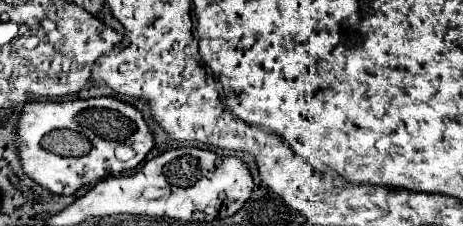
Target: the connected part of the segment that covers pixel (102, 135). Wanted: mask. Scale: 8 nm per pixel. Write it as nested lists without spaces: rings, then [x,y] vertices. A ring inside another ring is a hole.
[[[89,98],[89,100],[69,100],[69,102],[33,102],[27,104],[19,128],[17,128],[17,150],[23,160],[23,170],[43,188],[55,192],[55,194],[75,194],[83,186],[95,186],[97,182],[119,176],[123,170],[133,170],[155,146],[155,138],[147,122],[143,120],[141,112],[131,108],[125,108],[131,104],[123,104],[119,98]],[[55,128],[73,128],[77,132],[83,132],[93,148],[87,156],[81,158],[63,158],[51,152],[43,152],[41,138],[49,134]],[[127,144],[135,150],[135,156],[127,162],[117,160],[115,148]]]

